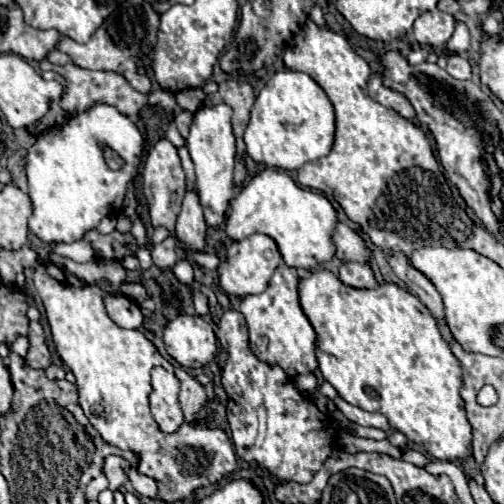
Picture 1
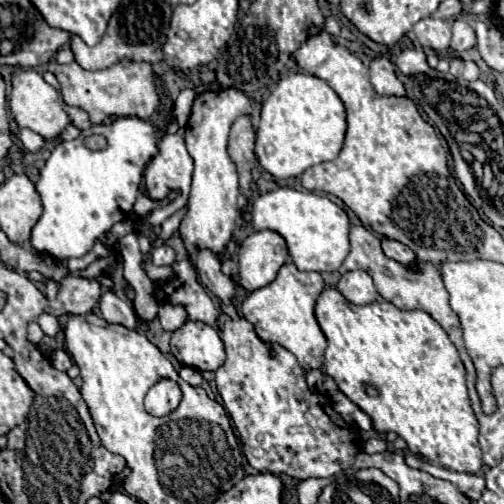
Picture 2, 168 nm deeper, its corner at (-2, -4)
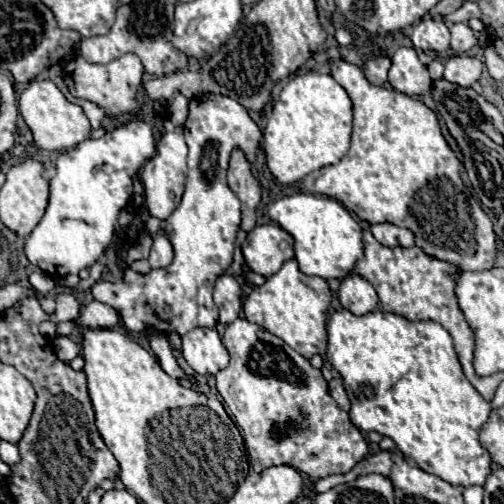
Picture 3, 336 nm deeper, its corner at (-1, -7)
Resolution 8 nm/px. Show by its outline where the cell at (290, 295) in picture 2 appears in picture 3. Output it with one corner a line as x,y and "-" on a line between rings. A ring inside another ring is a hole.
295,259
283,263
283,267
275,275
271,275
261,287
255,287
243,305
247,321
281,337
305,359
311,359
315,353
319,355
325,353
329,309
331,309
331,291
327,281
321,277
303,275

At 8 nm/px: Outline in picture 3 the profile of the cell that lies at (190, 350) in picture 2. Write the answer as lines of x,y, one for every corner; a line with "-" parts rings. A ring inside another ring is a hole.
203,327
183,335
183,357
199,375
215,375
229,363
229,353
219,333

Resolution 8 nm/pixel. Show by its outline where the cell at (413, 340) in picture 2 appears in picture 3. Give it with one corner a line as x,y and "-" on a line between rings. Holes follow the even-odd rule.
343,309
329,313
327,333
327,361
343,377
351,401
349,417
355,427
365,433
377,431
391,437
405,457
413,459
423,471
433,473
455,487
485,485
485,479
491,473
491,455
479,443
479,431
491,413
491,405
463,375
453,339
439,323
407,321
401,315
385,311
371,311
357,317

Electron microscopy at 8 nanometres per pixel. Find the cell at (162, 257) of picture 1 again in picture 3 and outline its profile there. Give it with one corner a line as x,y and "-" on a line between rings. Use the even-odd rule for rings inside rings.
161,233
153,235
153,247
151,247
151,255
149,255
151,269
167,267
171,261
173,261
173,247
171,247
169,239

